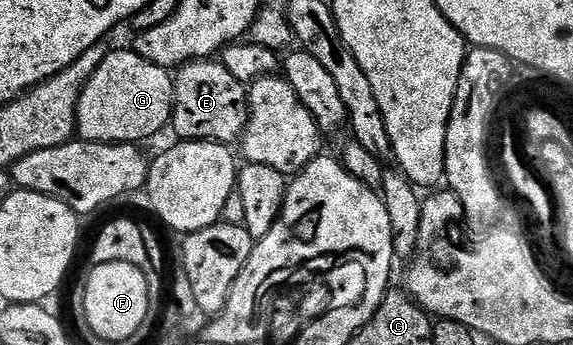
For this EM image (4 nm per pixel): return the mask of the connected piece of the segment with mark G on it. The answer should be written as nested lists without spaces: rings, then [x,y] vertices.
[[[133,49],[108,50],[105,61],[91,80],[83,87],[77,111],[77,135],[88,143],[133,143],[142,144],[142,139],[151,139],[158,131],[168,130],[171,114],[175,112],[175,80],[168,68],[141,57]]]

